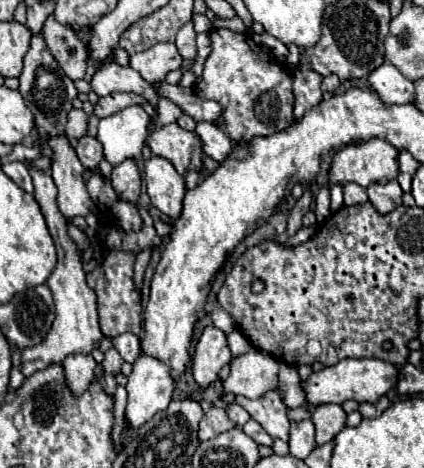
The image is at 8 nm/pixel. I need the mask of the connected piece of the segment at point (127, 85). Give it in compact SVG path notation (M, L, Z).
M116 62L102 66L94 74L90 86L98 96L106 96L110 92L134 92L134 94L144 96L152 106L158 104L158 96L154 94L152 84L142 80L142 76L130 66L120 66Z

